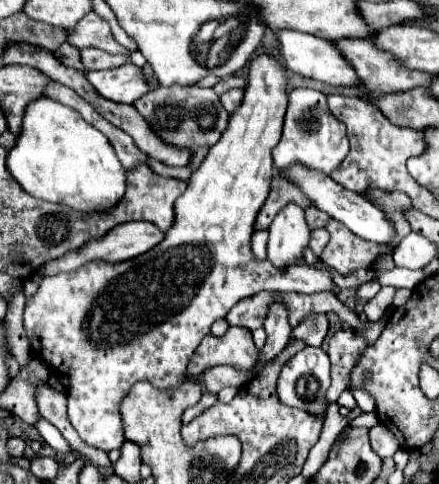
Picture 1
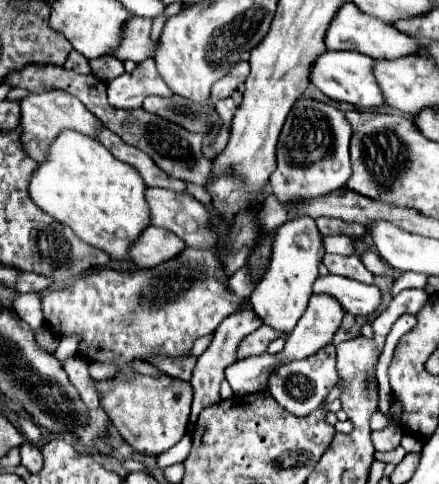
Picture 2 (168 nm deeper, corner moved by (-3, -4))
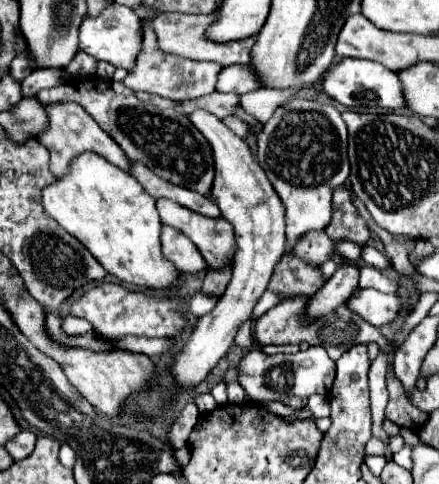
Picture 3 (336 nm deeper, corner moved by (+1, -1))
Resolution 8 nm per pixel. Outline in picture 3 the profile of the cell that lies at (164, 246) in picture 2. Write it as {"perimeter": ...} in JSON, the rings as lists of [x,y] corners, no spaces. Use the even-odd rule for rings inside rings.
{"perimeter":[[[162,226],[160,242],[162,256],[170,260],[180,272],[200,272],[206,268],[206,260],[200,256],[198,248],[180,230]]]}

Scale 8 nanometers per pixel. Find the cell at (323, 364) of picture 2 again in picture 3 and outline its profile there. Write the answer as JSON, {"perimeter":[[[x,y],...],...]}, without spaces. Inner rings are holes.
{"perimeter":[[[310,346],[308,350],[300,350],[296,354],[274,354],[268,356],[262,350],[252,350],[248,352],[242,362],[238,364],[240,368],[240,384],[246,390],[246,394],[256,400],[256,402],[284,402],[290,396],[302,398],[302,402],[308,402],[312,394],[328,394],[332,388],[334,380],[334,360],[328,356],[328,352],[322,346]]]}

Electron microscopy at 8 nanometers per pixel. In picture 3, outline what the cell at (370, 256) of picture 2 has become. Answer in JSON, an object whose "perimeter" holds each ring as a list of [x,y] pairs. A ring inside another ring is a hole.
{"perimeter":[[[336,240],[334,242],[334,250],[340,252],[340,256],[344,256],[346,260],[350,262],[358,262],[360,256],[362,256],[362,246],[356,244],[356,242],[350,242],[350,240]]]}

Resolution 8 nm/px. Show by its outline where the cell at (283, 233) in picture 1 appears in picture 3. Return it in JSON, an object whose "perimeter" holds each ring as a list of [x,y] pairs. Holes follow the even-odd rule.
{"perimeter":[[[306,232],[290,250],[292,256],[306,260],[308,264],[324,264],[326,260],[330,260],[332,252],[334,252],[334,244],[332,240],[324,234],[324,232]]]}

